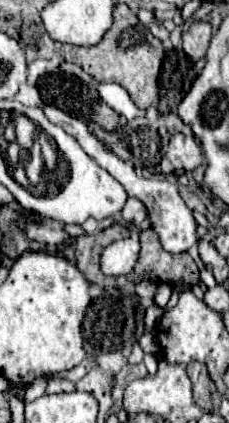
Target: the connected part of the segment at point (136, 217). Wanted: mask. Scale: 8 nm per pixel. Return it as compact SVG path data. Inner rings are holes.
M127 198L125 206L123 206L123 220L127 224L135 224L135 226L145 222L147 220L147 208L143 206L143 202L139 202L137 198Z

